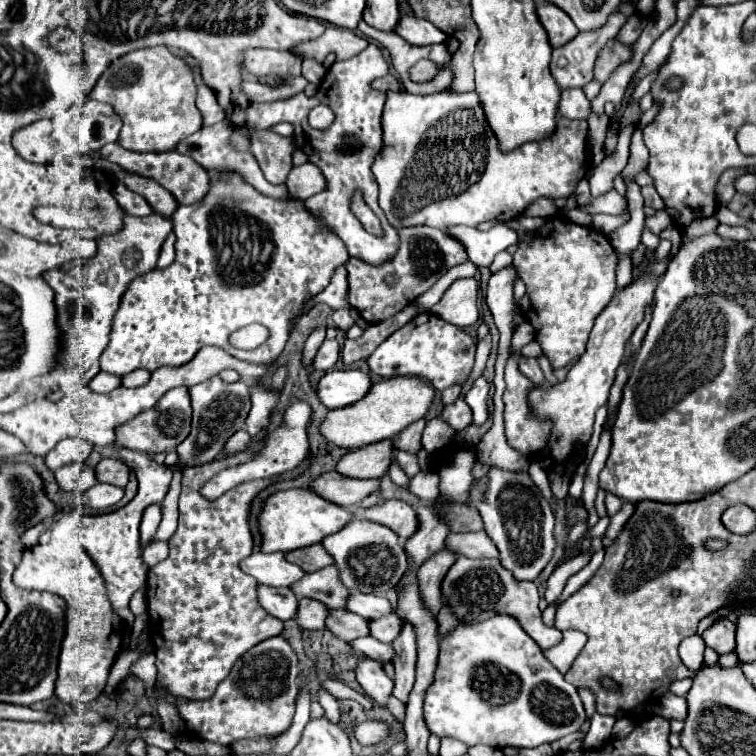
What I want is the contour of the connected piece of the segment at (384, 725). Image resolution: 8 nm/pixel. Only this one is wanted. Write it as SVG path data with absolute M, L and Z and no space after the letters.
M366 720L356 726L354 736L362 746L376 746L390 736L390 724L382 720Z

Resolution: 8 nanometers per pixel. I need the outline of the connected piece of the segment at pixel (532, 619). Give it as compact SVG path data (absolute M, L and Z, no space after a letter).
M458 556L458 560L448 570L442 582L442 600L452 608L456 618L474 616L488 610L514 616L520 622L520 626L526 630L526 634L532 636L542 650L548 650L562 640L560 630L548 628L542 622L540 610L538 610L540 596L534 582L518 582L506 568L502 568L500 560L470 560L470 558Z

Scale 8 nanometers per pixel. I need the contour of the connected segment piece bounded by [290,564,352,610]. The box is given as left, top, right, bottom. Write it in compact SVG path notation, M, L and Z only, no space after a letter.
M326 566L318 572L306 574L302 580L298 580L294 586L290 586L298 598L316 598L324 602L330 610L344 610L346 598L352 594L342 582L338 568Z

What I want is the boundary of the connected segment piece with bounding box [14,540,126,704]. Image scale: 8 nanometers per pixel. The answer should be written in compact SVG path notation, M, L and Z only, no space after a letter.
M52 540L44 546L26 548L14 570L14 584L30 590L46 590L66 600L66 634L58 660L56 698L64 704L88 704L96 700L108 680L110 668L122 650L124 620L114 614L106 598L106 584L94 560L82 550L78 540Z

